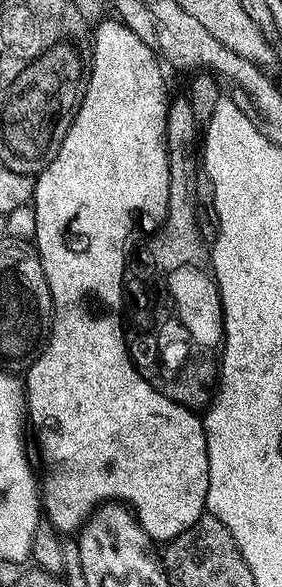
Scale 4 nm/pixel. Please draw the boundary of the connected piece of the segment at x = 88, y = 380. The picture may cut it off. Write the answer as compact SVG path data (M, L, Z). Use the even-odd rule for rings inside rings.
M112 19L104 20L99 27L95 26L93 28L92 42L94 45L94 61L90 64L90 81L87 85L86 96L80 105L80 109L76 113L76 117L72 121L72 125L68 129L68 133L64 137L64 141L60 145L60 153L56 153L56 157L50 162L50 164L48 164L48 166L36 176L32 200L32 208L34 207L34 236L32 236L32 239L38 248L38 255L42 259L42 268L46 274L48 289L52 293L52 301L54 302L54 322L50 325L50 340L47 341L41 357L36 360L31 367L25 368L24 371L28 423L32 428L32 435L35 435L36 437L36 447L46 447L46 452L40 456L40 459L50 459L50 467L53 467L55 473L54 479L50 479L50 495L48 497L41 497L40 503L44 508L45 516L53 520L56 527L60 529L65 529L65 527L74 527L73 529L78 529L90 518L90 512L93 511L95 507L99 506L100 501L125 501L132 508L134 514L137 515L138 523L150 534L151 539L155 541L169 541L175 539L180 533L184 533L184 529L188 529L195 521L197 521L197 519L202 518L206 511L206 494L208 493L208 449L206 448L206 429L203 420L199 418L195 412L191 411L189 407L181 407L179 403L169 399L166 392L152 389L152 385L148 385L148 381L144 381L142 372L136 366L135 360L134 363L130 360L133 359L132 353L126 347L126 336L124 334L123 287L126 277L126 264L128 262L126 242L130 239L130 230L134 227L134 218L136 218L137 215L147 215L148 218L158 221L165 216L166 210L168 209L168 181L170 178L168 177L168 153L166 152L166 108L168 106L168 98L166 99L166 79L162 76L163 64L160 62L159 56L148 45L144 45L144 41L140 41L140 37L136 37L136 33L132 33L132 29L128 29L124 23L117 21L116 19L115 21Z

